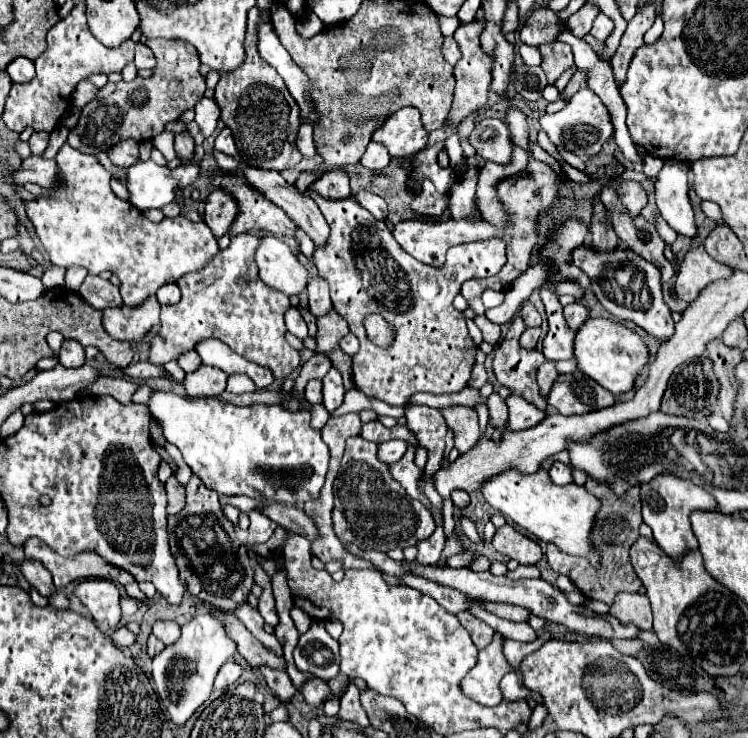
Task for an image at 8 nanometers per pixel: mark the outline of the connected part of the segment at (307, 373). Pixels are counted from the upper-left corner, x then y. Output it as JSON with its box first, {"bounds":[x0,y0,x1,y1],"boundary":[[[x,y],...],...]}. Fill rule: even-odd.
{"bounds":[288,354,332,396],"boundary":[[[314,354],[314,356],[302,366],[300,376],[294,380],[294,388],[292,388],[288,394],[292,394],[292,396],[296,396],[296,394],[298,394],[298,396],[304,396],[304,386],[306,386],[306,382],[312,380],[312,378],[322,380],[330,368],[332,368],[332,362],[328,360],[328,356]]]}

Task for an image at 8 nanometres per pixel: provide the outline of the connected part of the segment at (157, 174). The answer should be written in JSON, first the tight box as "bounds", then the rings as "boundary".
{"bounds":[128,160,200,210],"boundary":[[[152,160],[138,162],[128,168],[130,202],[138,210],[160,208],[172,202],[172,190],[190,186],[200,174],[198,164],[178,166],[174,170],[158,166]]]}

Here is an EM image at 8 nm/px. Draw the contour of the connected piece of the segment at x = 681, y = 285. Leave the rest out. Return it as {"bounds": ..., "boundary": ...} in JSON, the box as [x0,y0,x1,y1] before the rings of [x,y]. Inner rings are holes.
{"bounds":[676,245,732,302],"boundary":[[[703,245],[694,246],[692,250],[688,250],[684,262],[680,264],[676,294],[678,298],[692,302],[692,298],[696,298],[696,294],[700,294],[700,290],[708,286],[708,282],[714,282],[716,278],[728,278],[731,274],[732,269],[710,258]]]}

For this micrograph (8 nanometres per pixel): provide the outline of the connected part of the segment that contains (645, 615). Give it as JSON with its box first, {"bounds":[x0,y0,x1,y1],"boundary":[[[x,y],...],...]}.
{"bounds":[610,594,652,630],"boundary":[[[618,594],[610,606],[610,614],[622,624],[634,624],[640,630],[652,630],[652,612],[646,596]]]}

